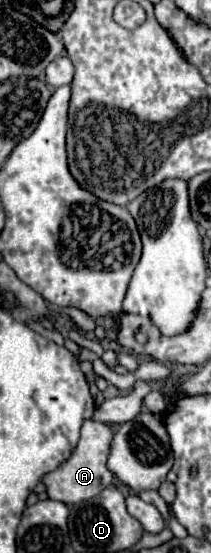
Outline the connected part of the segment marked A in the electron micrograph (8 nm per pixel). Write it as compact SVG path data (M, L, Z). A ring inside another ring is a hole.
M94 419L86 421L82 425L82 437L80 437L78 447L74 449L72 457L66 463L62 463L56 471L44 475L42 483L48 487L48 497L62 501L66 505L72 505L72 503L80 503L84 499L96 497L106 487L110 487L114 475L106 467L106 461L108 461L108 453L110 453L110 447L112 447L112 437L114 437L114 431L112 431L110 425L98 423Z

